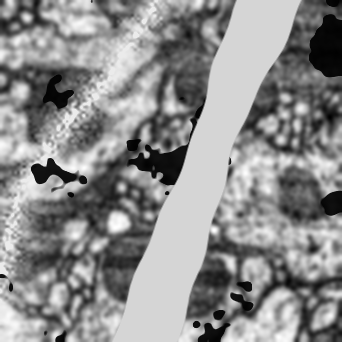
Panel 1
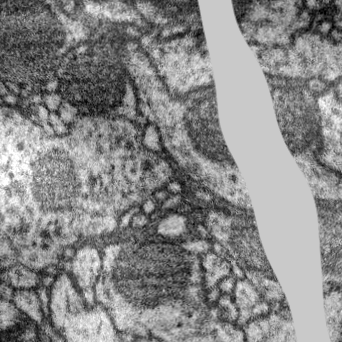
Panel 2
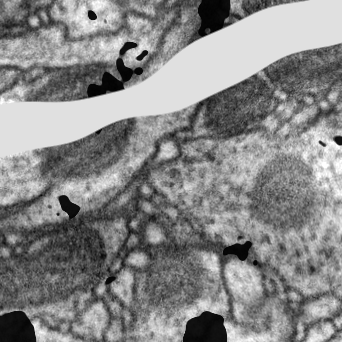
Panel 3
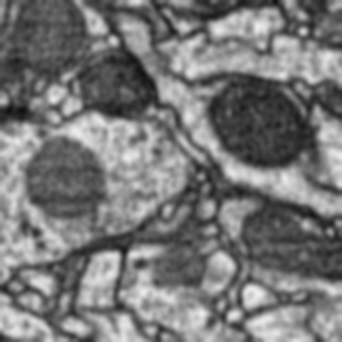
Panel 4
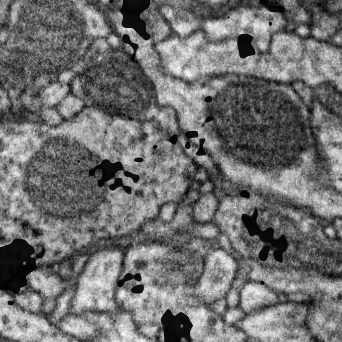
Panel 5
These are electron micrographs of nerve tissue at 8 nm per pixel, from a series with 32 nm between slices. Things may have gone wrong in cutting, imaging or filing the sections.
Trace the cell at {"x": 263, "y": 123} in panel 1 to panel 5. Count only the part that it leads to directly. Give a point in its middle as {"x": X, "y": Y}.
{"x": 71, "y": 106}

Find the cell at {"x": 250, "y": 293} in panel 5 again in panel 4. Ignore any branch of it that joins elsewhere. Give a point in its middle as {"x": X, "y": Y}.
{"x": 254, "y": 297}

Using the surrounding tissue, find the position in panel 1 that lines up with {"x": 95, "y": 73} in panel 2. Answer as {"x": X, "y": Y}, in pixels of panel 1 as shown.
{"x": 197, "y": 72}

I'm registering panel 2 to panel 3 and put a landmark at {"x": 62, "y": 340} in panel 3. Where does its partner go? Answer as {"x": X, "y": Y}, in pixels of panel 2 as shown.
{"x": 277, "y": 318}

